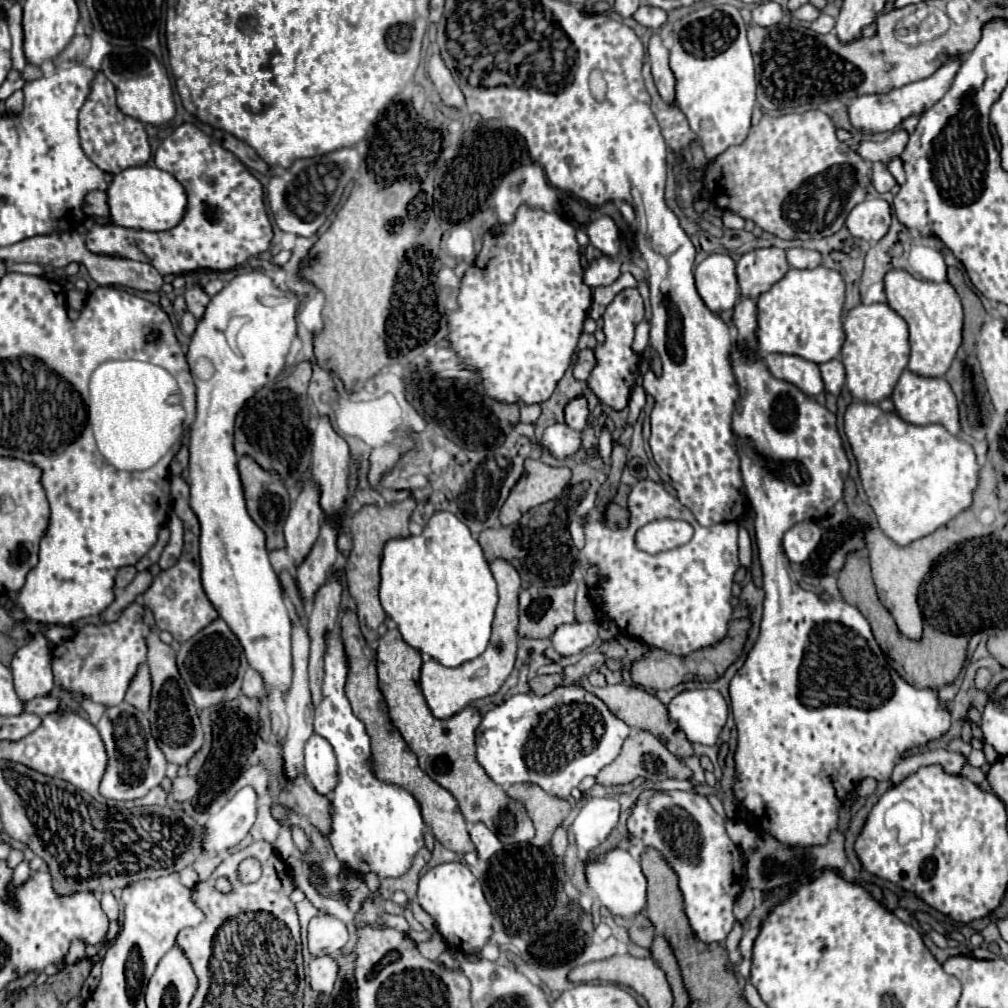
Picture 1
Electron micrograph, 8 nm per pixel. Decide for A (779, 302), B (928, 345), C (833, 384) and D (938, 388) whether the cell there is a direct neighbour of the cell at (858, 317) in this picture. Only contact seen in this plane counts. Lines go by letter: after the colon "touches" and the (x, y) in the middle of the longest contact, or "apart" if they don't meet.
A: touches (844, 338)
B: touches (907, 327)
C: touches (844, 370)
D: touches (897, 382)

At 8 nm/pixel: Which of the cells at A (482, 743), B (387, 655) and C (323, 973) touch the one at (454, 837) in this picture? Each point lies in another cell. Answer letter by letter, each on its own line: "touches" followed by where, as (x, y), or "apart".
A: apart
B: touches (409, 747)
C: apart

